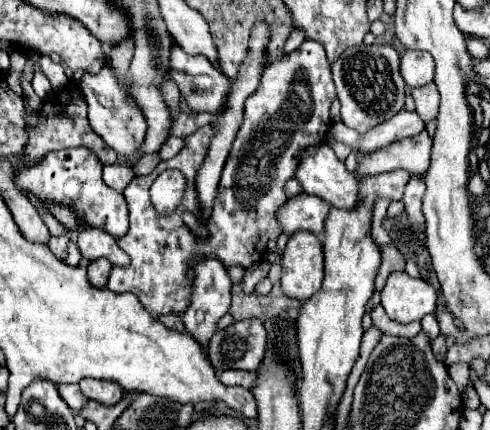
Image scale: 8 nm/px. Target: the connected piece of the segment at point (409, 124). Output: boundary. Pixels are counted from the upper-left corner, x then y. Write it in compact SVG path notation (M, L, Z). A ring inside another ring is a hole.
M402 110L396 116L392 116L390 120L378 124L376 128L372 128L370 132L366 132L364 136L360 136L360 132L346 128L342 122L334 124L332 128L332 138L344 144L350 144L354 148L356 154L360 152L374 152L376 148L388 146L396 140L408 138L408 136L416 136L418 132L424 130L424 120L420 120L420 116L416 112L408 112Z

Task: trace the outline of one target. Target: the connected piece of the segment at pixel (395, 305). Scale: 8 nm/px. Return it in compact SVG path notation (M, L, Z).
M392 272L380 294L386 314L402 324L422 320L436 310L436 290L408 272Z

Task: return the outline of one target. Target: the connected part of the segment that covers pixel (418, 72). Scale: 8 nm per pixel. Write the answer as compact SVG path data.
M404 50L400 56L400 74L404 82L410 88L420 88L428 82L432 82L432 56L428 52L418 52L418 50Z

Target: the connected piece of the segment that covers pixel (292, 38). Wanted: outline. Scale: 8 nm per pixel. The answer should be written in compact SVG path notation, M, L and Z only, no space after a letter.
M294 29L290 36L288 36L288 40L286 40L286 44L284 44L284 52L286 54L290 54L290 52L298 49L301 44L305 40L305 33L302 30Z

